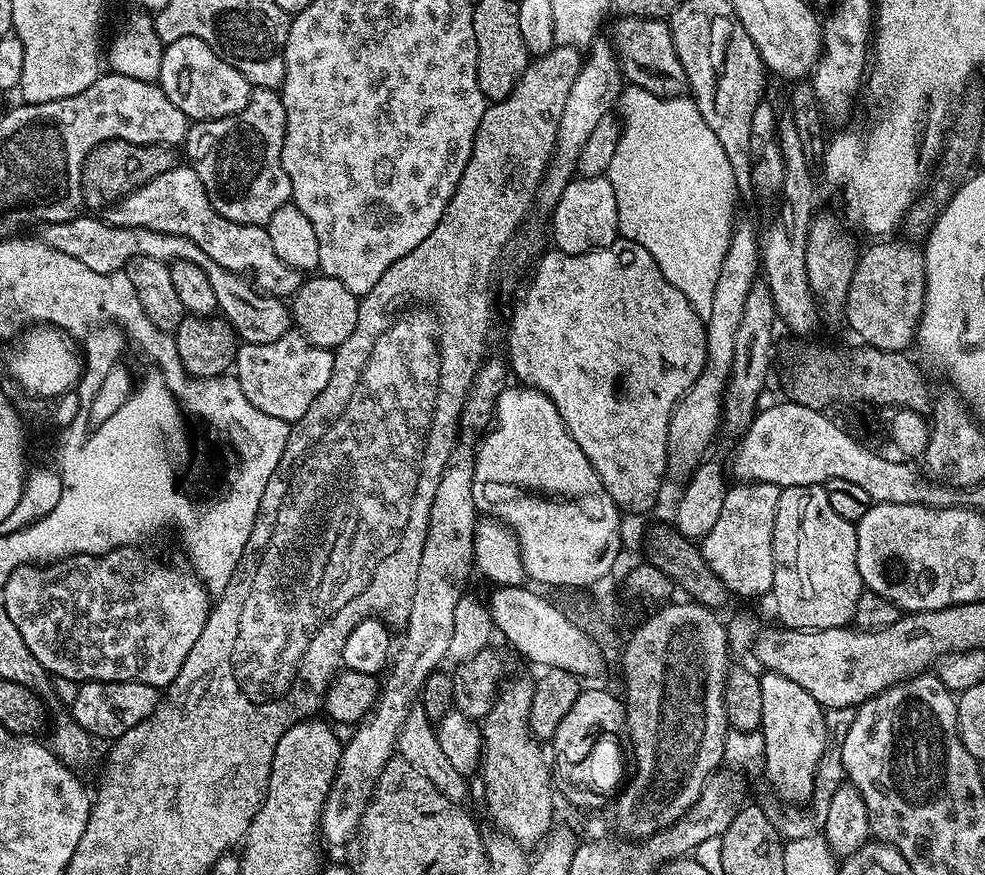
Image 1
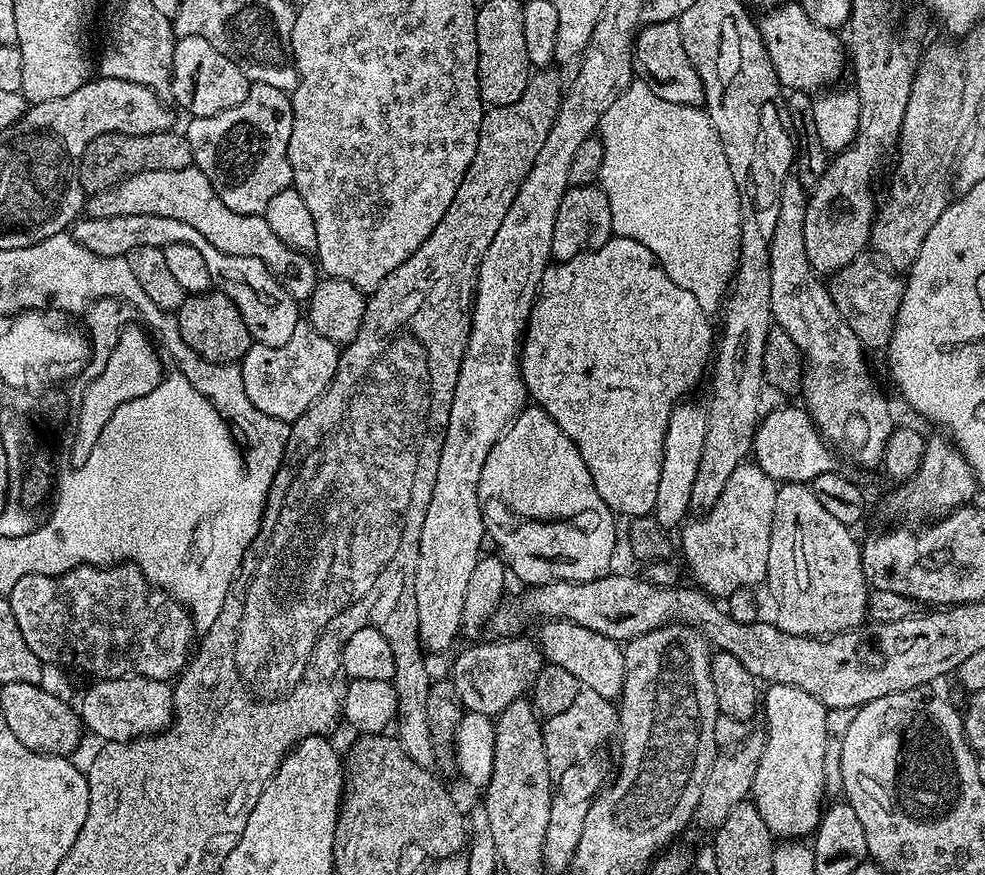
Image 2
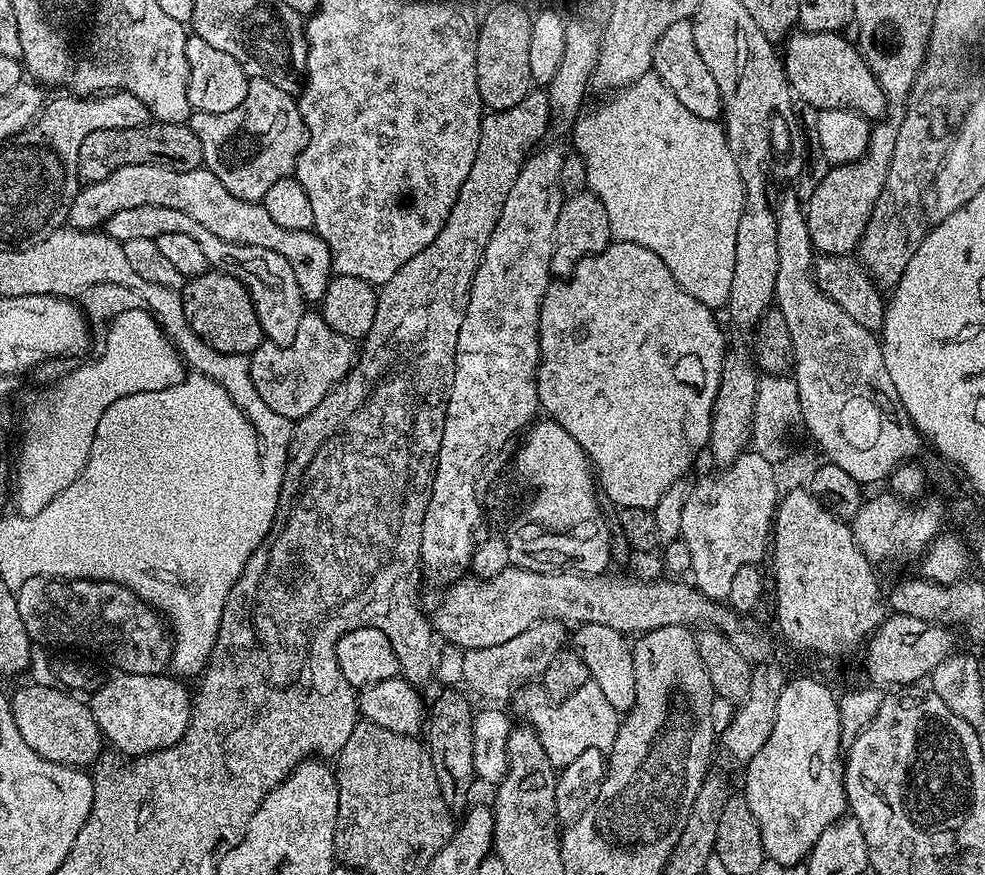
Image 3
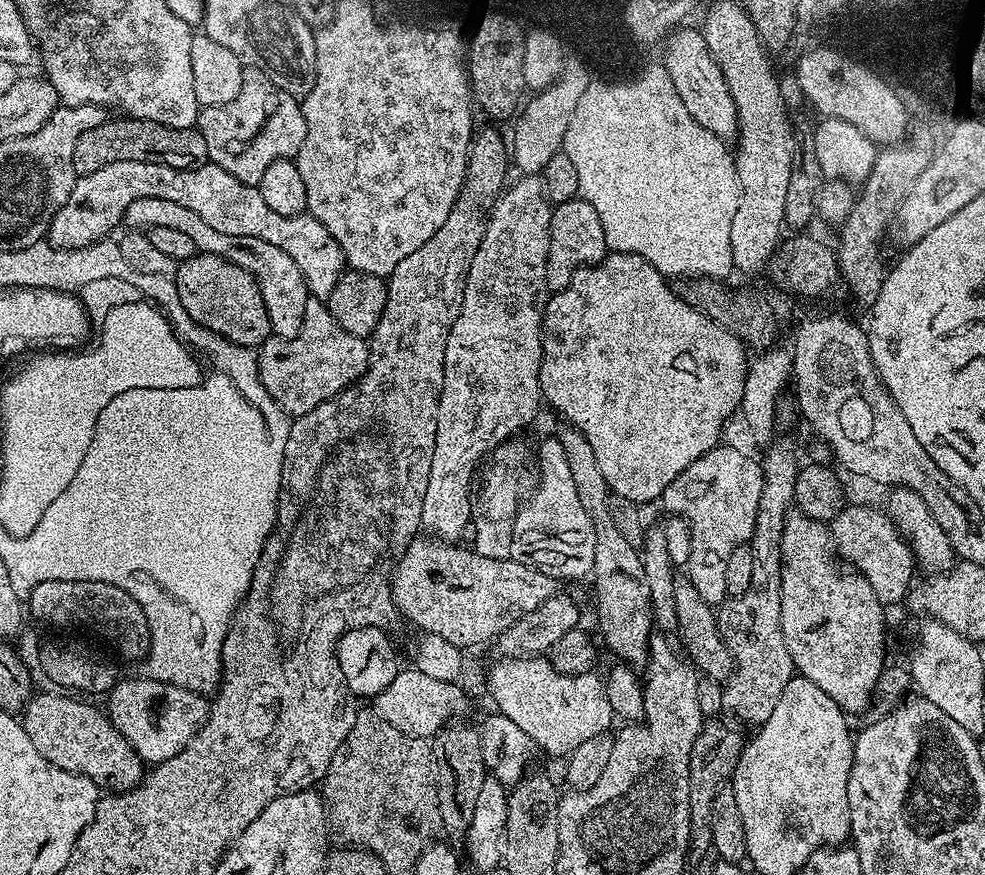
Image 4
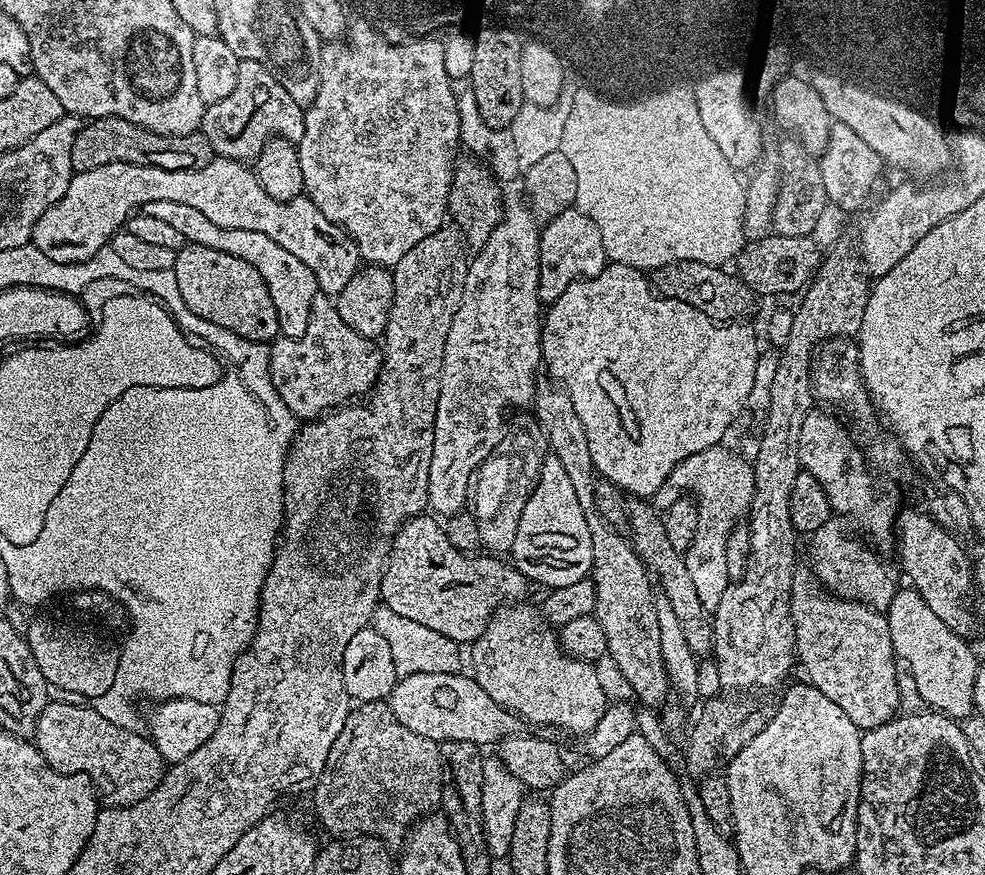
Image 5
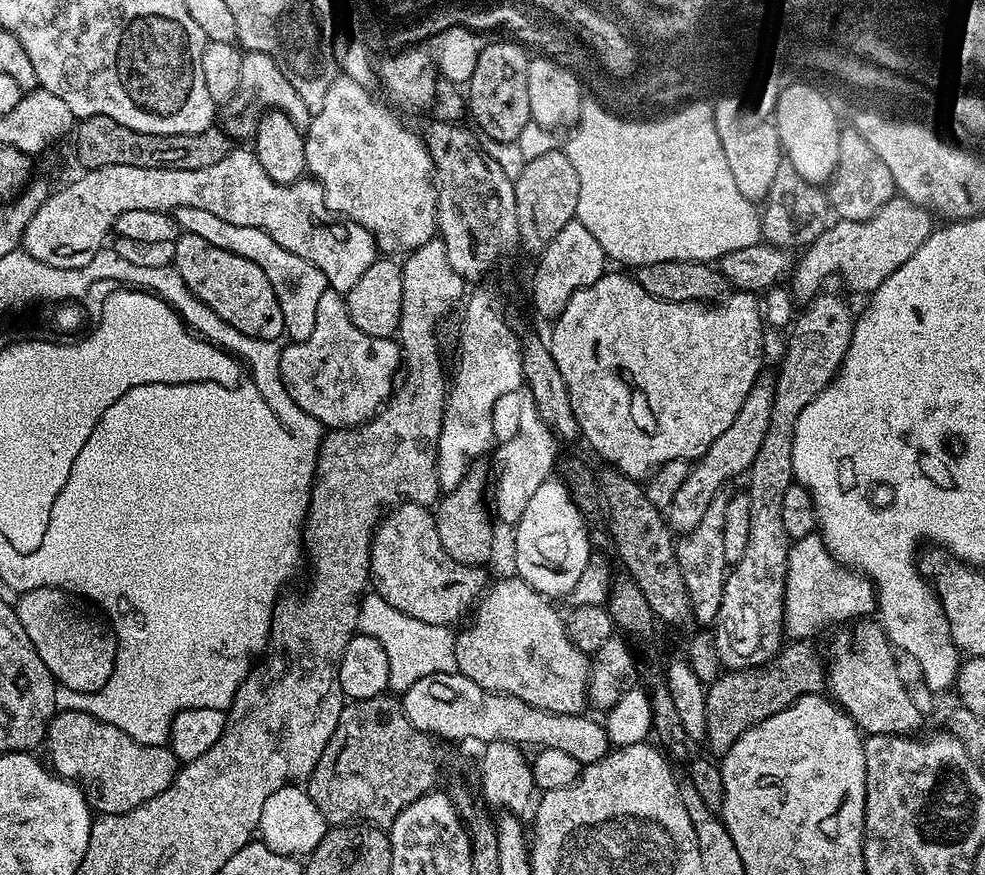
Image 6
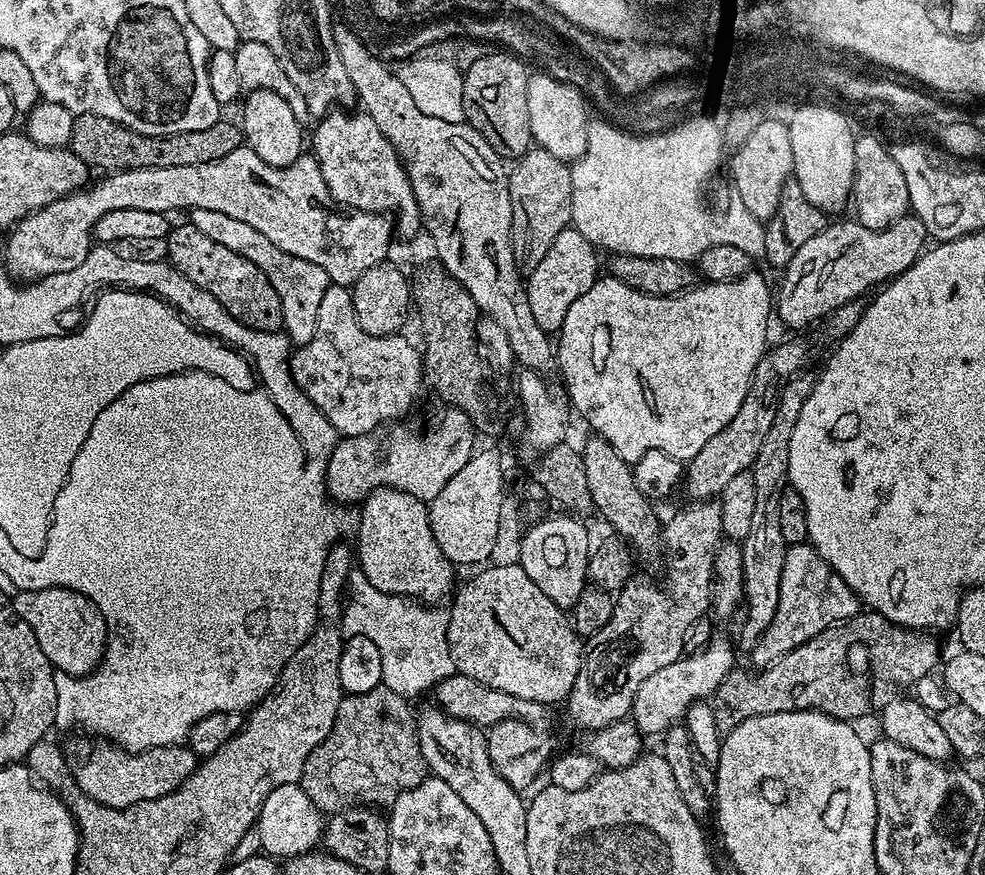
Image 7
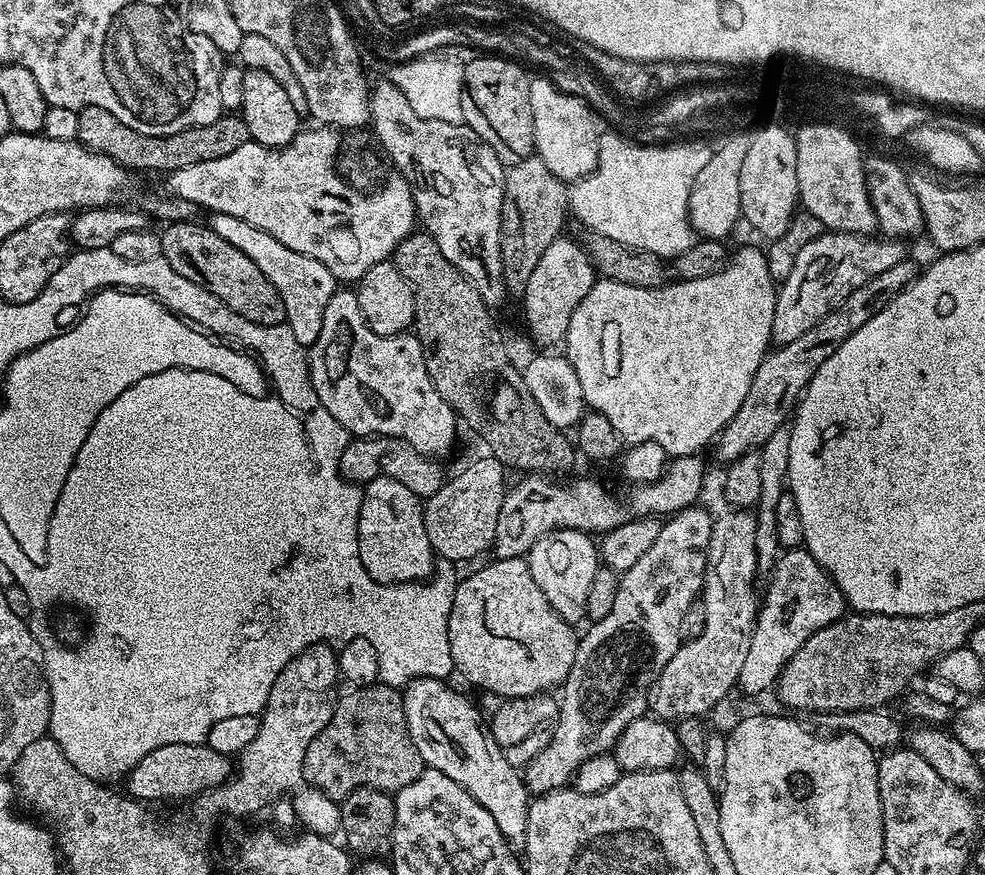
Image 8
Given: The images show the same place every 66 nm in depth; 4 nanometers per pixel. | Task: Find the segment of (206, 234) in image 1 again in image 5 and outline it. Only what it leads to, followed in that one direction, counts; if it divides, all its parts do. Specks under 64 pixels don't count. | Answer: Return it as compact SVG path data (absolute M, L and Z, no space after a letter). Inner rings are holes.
M214 158L198 170L162 170L154 166L110 162L106 166L75 173L70 186L66 186L66 194L62 194L62 198L58 198L58 202L54 202L54 206L50 206L50 210L46 210L42 218L38 218L30 242L35 248L42 250L46 258L54 258L54 262L77 264L109 247L112 236L127 225L128 217L150 202L183 202L185 206L194 206L194 210L202 210L202 214L206 214L206 218L210 218L214 226L226 226L234 230L258 230L258 234L274 238L278 246L290 250L294 258L310 266L316 279L316 287L325 296L336 297L342 286L346 286L346 282L354 278L357 268L362 264L358 246L348 237L347 232L337 224L332 224L330 218L326 218L326 214L322 214L307 195L301 194L292 200L270 198L270 194L262 190L255 171L247 163L223 158Z

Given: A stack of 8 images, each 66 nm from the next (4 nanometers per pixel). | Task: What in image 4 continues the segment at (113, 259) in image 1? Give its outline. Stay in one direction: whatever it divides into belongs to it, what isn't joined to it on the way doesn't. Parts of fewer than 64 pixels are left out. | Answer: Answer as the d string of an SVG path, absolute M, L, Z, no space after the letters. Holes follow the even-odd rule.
M138 198L138 202L130 202L130 206L126 206L123 223L128 224L127 227L132 230L147 230L154 226L167 226L167 228L179 230L193 240L194 246L199 251L226 258L234 262L234 266L242 266L242 270L249 272L258 282L258 290L262 290L262 302L266 302L266 314L270 314L272 336L289 340L298 334L298 330L302 330L302 318L306 314L306 302L309 298L308 283L304 281L302 270L298 270L298 262L294 262L294 258L286 254L286 250L278 250L278 246L270 246L270 242L262 238L222 234L222 230L214 230L214 226L208 225L203 220L202 214L194 214L194 210L186 210L186 206L181 206L179 202L170 202L167 198Z

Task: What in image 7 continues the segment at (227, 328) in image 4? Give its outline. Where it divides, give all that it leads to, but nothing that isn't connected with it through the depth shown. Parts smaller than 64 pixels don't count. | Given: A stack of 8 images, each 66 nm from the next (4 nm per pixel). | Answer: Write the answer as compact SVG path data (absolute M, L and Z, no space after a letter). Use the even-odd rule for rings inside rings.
M184 222L168 233L168 255L173 268L179 270L194 286L206 290L206 294L214 294L218 302L238 322L250 326L254 330L278 332L284 327L282 322L282 302L278 302L278 293L270 286L270 278L250 262L250 258L242 258L242 254L234 254L230 246L221 246L211 238L206 238L202 230L198 230L190 222Z

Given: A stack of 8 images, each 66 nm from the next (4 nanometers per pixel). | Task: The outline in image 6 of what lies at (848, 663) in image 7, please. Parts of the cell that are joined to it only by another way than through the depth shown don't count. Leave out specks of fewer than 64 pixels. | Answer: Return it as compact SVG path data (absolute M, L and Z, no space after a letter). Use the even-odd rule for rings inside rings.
M792 642L789 648L787 645L771 662L758 668L725 671L717 676L713 684L707 685L704 694L706 745L713 752L713 757L723 757L744 731L786 710L799 696L810 696L821 691L826 680L821 657L819 660L804 644L807 643Z

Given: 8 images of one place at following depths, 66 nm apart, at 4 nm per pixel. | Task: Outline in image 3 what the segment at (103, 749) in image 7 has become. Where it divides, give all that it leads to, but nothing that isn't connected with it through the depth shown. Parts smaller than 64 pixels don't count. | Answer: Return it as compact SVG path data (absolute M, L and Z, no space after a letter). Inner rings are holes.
M28 684L11 693L14 726L18 726L22 742L26 742L26 746L30 746L30 750L37 752L44 760L73 766L95 765L102 755L100 747L106 744L98 722L94 722L91 707L76 697L79 695L60 688L51 688L48 684Z

